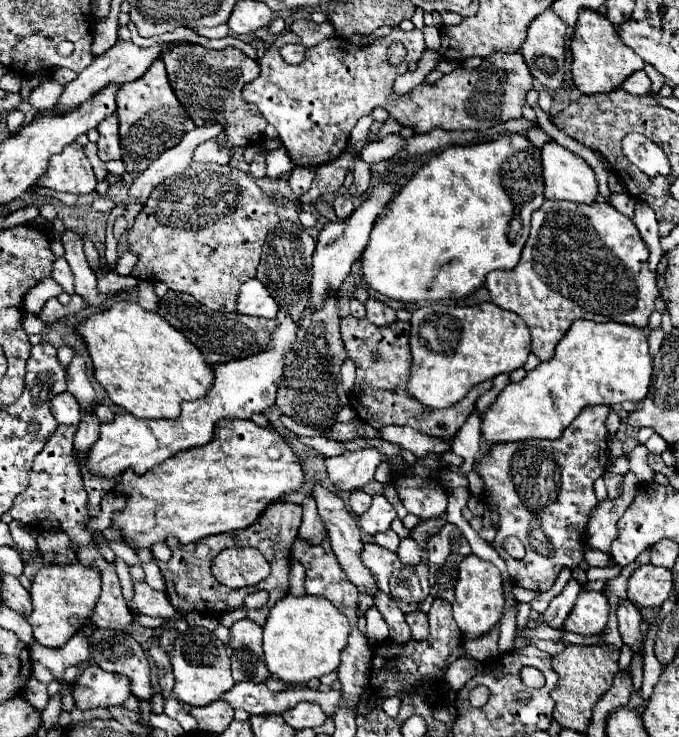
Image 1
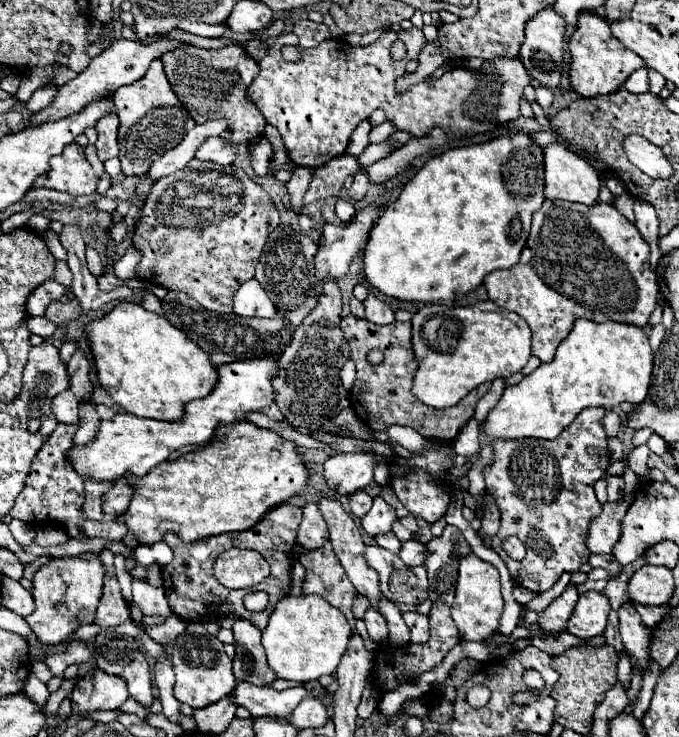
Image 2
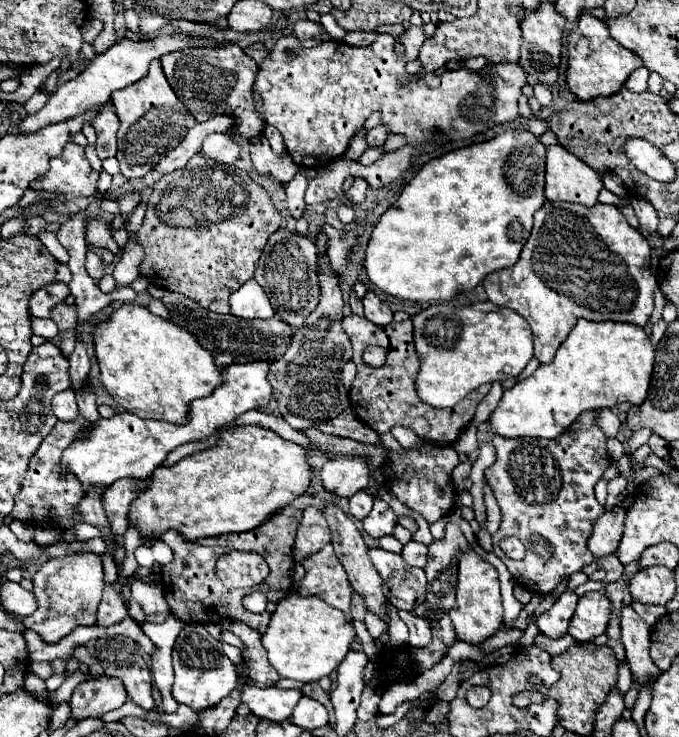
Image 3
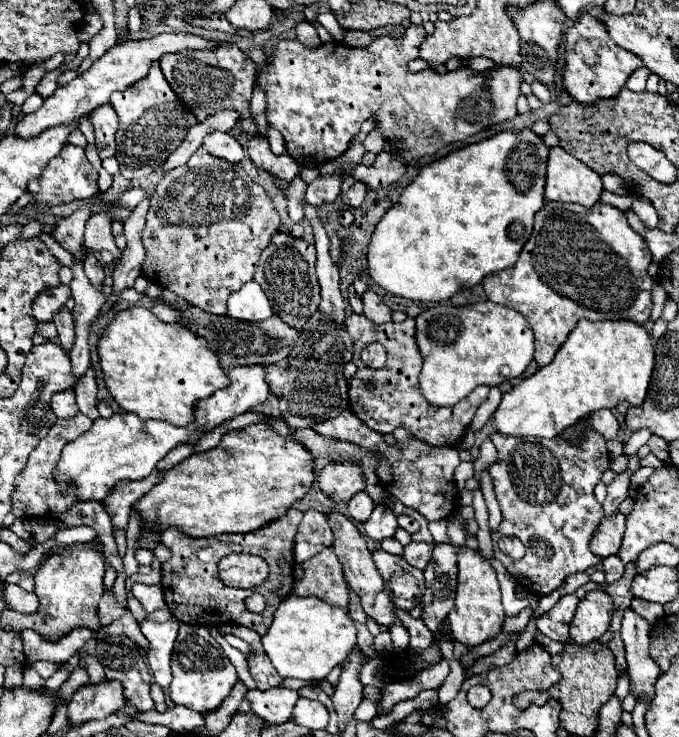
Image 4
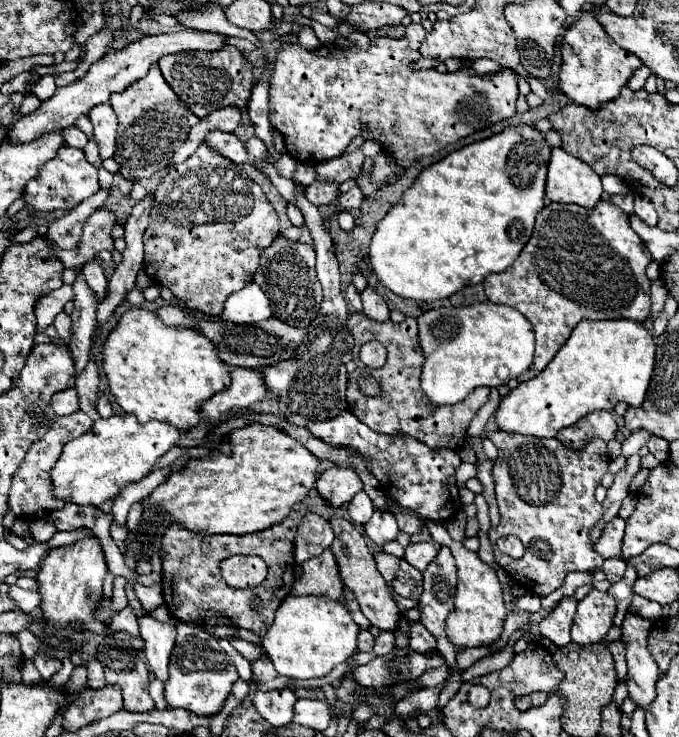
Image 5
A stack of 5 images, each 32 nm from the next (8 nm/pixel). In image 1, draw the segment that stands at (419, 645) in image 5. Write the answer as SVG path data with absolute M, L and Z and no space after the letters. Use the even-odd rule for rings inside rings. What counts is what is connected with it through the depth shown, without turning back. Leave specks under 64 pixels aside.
M416 610L406 614L406 622L412 630L412 640L426 640L428 638L428 618L424 612Z

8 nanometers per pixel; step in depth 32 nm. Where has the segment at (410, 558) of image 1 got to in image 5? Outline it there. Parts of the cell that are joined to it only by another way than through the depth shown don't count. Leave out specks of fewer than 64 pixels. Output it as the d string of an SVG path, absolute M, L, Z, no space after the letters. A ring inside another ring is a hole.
M434 540L420 542L420 544L408 544L404 560L408 560L408 564L412 564L420 572L424 572L426 566L436 558L438 550L440 550L440 544L434 542Z

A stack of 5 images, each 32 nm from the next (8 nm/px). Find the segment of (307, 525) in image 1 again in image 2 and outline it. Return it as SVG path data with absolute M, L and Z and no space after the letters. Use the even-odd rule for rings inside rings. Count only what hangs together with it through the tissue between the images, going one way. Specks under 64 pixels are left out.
M306 504L304 506L304 518L298 528L298 538L296 544L300 550L294 550L293 558L298 560L300 552L310 552L316 548L322 548L328 542L328 526L318 510L316 504Z

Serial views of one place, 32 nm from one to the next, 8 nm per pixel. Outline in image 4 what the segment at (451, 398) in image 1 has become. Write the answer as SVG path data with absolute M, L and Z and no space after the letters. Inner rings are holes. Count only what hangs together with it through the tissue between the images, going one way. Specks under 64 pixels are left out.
M476 302L472 306L434 306L416 318L416 340L424 358L420 372L420 388L424 398L434 406L454 406L466 398L476 386L498 386L506 380L522 376L534 356L534 334L522 314L494 302Z

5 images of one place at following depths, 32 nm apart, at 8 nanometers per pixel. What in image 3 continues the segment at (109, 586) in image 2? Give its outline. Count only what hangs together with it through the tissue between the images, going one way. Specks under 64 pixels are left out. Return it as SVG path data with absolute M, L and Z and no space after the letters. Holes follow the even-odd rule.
M106 584L104 596L102 596L102 602L100 602L100 608L98 608L98 624L100 626L110 626L110 624L120 622L126 616L128 616L128 608L122 602L116 586Z

